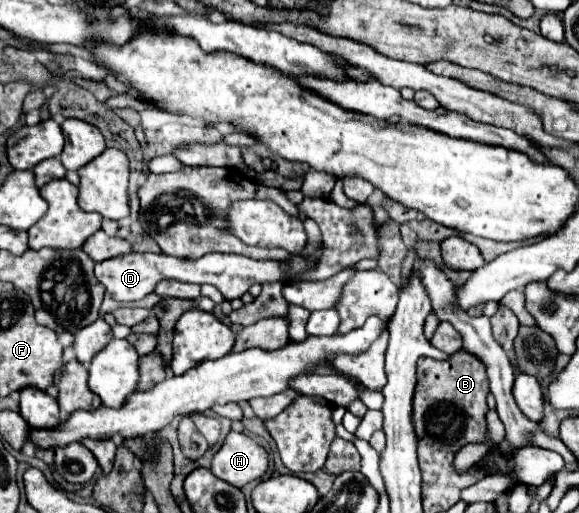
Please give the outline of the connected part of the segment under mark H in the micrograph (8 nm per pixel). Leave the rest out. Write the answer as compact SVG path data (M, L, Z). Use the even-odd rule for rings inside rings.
M230 432L222 448L214 454L212 474L220 480L242 488L252 480L262 478L268 468L266 450L242 432Z

